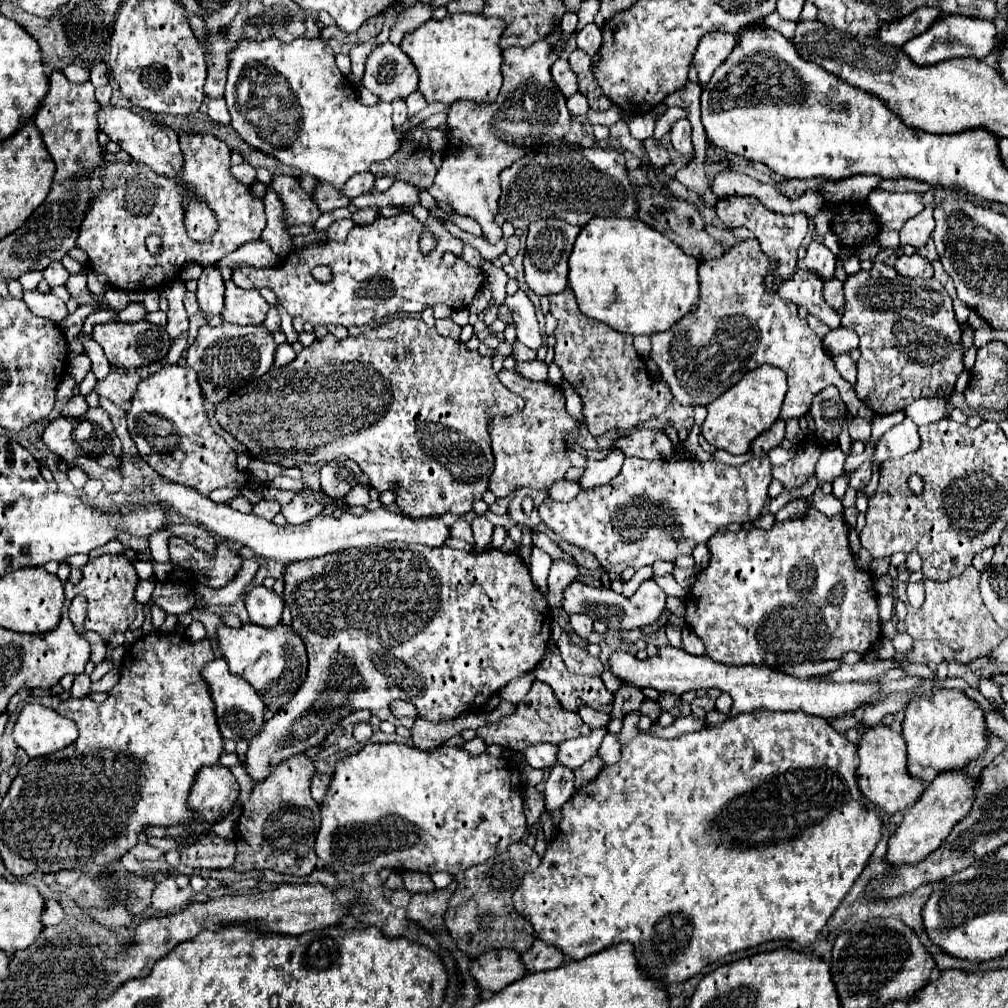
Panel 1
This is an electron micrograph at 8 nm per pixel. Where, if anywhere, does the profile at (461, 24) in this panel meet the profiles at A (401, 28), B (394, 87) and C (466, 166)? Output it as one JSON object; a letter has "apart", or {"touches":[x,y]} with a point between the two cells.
{"A":{"touches":[414,30]},"B":{"touches":[412,63]},"C":{"touches":[498,92]}}

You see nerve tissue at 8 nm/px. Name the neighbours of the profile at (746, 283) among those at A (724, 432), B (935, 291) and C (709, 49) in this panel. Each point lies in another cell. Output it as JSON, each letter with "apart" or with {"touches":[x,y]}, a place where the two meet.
{"A":{"touches":[786,382]},"B":{"touches":[856,394]},"C":"apart"}

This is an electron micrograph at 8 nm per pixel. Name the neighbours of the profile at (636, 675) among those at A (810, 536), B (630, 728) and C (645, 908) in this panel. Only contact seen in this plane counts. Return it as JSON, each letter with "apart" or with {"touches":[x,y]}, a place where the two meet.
{"A":{"touches":[737,665]},"B":"apart","C":{"touches":[781,710]}}

